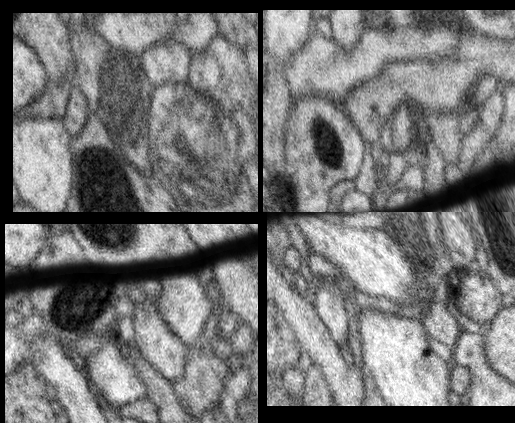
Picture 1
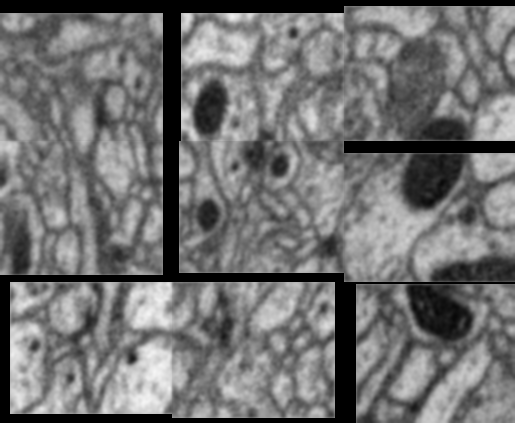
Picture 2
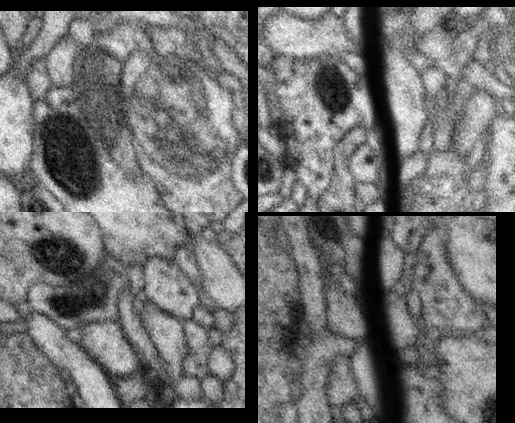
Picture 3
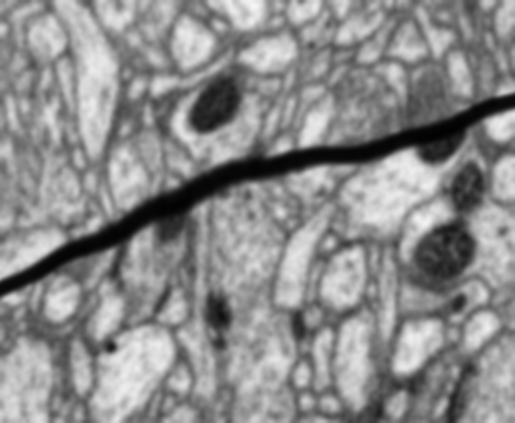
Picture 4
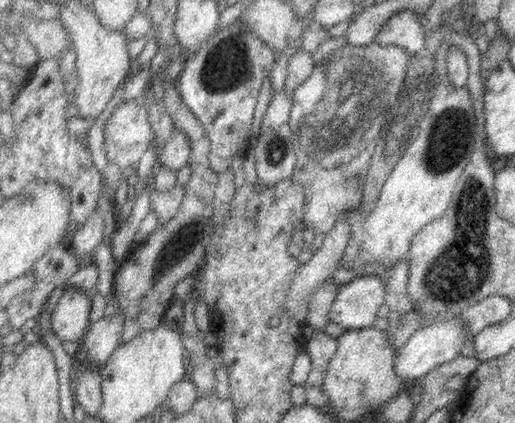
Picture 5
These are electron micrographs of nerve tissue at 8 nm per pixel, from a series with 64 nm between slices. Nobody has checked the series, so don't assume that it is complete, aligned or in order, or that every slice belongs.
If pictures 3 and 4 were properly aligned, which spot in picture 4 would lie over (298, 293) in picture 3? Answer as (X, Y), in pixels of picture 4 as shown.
(214, 282)

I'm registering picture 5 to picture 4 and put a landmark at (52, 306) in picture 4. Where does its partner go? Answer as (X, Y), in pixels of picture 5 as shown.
(59, 320)

